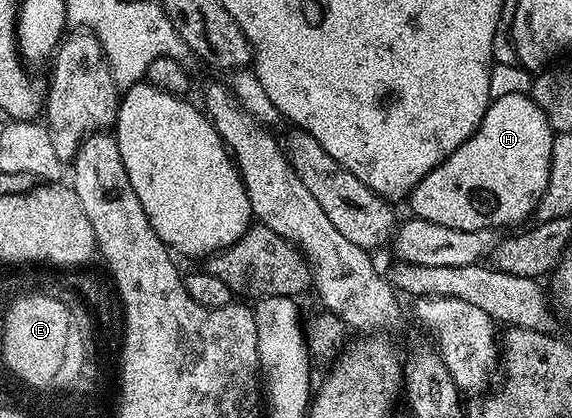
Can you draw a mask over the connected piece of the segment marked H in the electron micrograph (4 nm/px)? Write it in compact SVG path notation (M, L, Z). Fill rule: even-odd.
M507 94L504 98L493 98L486 108L484 118L480 122L480 126L473 134L466 139L465 142L457 148L444 162L440 162L433 170L428 173L417 186L408 193L408 201L410 200L410 208L415 217L419 220L427 220L428 222L436 222L440 226L452 226L456 230L480 230L481 228L499 229L500 224L518 224L526 215L533 213L538 207L540 198L546 193L548 186L548 174L550 173L550 163L552 162L552 146L554 145L554 137L556 133L550 127L548 118L544 114L544 110L540 110L540 106L536 106L536 102L529 94Z

